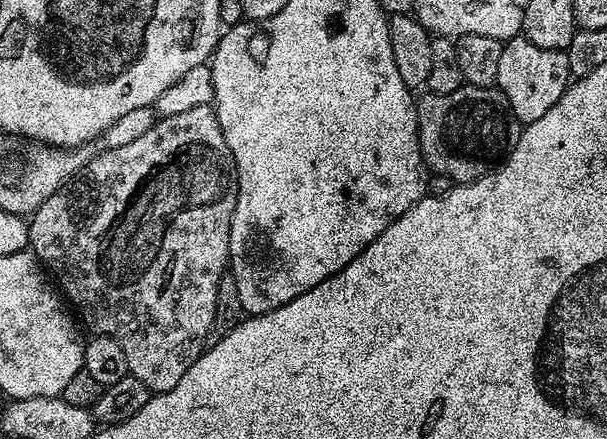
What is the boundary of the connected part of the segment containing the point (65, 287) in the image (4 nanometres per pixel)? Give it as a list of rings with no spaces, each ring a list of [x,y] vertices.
[[[212,105],[194,107],[190,111],[182,111],[182,115],[159,118],[156,124],[150,127],[150,131],[146,131],[146,135],[133,139],[131,143],[97,152],[96,156],[90,159],[90,163],[82,166],[80,172],[72,176],[58,191],[54,191],[54,195],[50,195],[50,199],[46,199],[46,203],[42,203],[42,207],[38,207],[35,213],[31,214],[28,221],[28,243],[37,261],[51,274],[63,296],[70,302],[71,308],[78,314],[79,320],[83,324],[85,321],[92,328],[93,334],[114,339],[114,343],[122,347],[126,354],[129,374],[142,379],[142,383],[146,383],[146,387],[153,394],[169,393],[174,387],[178,387],[178,379],[182,379],[182,375],[190,371],[192,364],[204,352],[206,335],[216,322],[218,283],[230,265],[230,227],[237,199],[238,175],[234,155],[230,155],[230,147],[226,147],[226,139],[218,123],[215,108]]]

